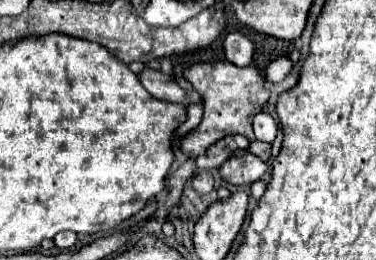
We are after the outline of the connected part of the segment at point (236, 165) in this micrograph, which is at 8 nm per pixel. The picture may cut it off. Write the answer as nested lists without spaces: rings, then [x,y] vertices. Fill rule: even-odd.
[[[238,150],[220,166],[220,176],[230,184],[242,186],[266,178],[266,170],[268,166],[258,156],[248,150]]]

